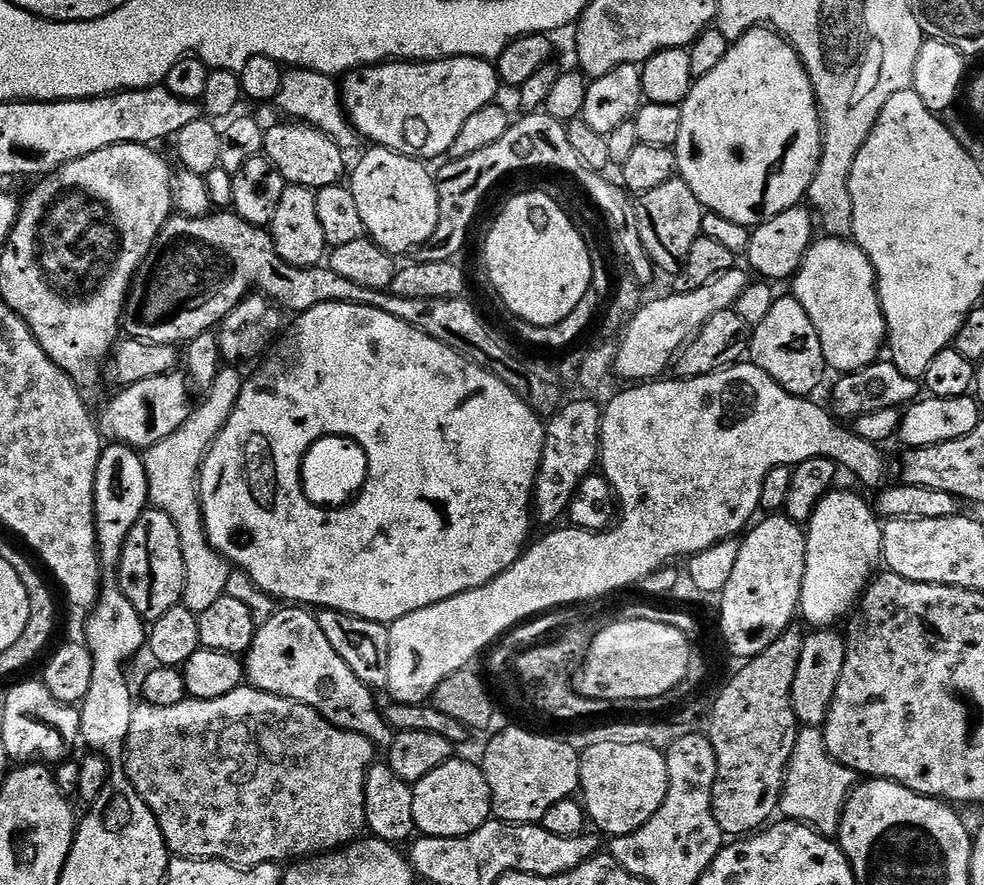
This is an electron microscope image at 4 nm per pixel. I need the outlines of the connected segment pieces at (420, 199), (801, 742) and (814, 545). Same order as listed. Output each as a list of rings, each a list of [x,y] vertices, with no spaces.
[[[379,146],[369,147],[369,152],[361,158],[356,164],[356,169],[351,169],[350,180],[352,176],[352,181],[350,181],[350,187],[352,193],[354,194],[354,202],[358,206],[358,210],[362,214],[362,222],[364,223],[364,230],[369,240],[373,240],[378,246],[382,246],[382,250],[386,250],[390,255],[403,258],[407,252],[415,253],[419,248],[421,248],[425,242],[430,238],[430,234],[434,234],[434,226],[438,226],[438,190],[436,189],[436,178],[435,175],[430,171],[428,173],[429,165],[427,163],[415,160],[413,156],[403,156],[398,154],[394,150],[389,148],[382,148]]]
[[[801,727],[796,733],[794,754],[790,754],[790,762],[784,775],[779,815],[785,820],[806,824],[823,836],[835,837],[840,830],[844,803],[848,801],[857,783],[857,773],[839,764],[826,750],[823,727]]]
[[[829,490],[818,502],[812,519],[806,525],[808,545],[806,546],[806,574],[802,578],[799,615],[816,630],[828,630],[840,619],[843,621],[857,607],[865,588],[877,575],[876,563],[884,555],[884,530],[877,513],[856,492]]]

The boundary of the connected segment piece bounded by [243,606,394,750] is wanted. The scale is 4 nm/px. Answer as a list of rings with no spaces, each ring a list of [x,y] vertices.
[[[307,607],[281,608],[284,609],[256,629],[256,637],[243,661],[247,683],[259,692],[310,706],[343,732],[362,734],[377,749],[387,750],[392,744],[394,729],[384,719],[381,705],[376,705],[373,689],[367,688],[358,674],[338,658],[338,650],[330,646],[326,634],[322,634],[322,626],[318,626],[315,615]]]

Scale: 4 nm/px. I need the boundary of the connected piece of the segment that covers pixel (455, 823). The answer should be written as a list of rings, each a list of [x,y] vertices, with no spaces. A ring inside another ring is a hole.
[[[453,758],[426,774],[412,789],[414,822],[420,836],[458,838],[478,830],[492,816],[492,795],[479,763]]]

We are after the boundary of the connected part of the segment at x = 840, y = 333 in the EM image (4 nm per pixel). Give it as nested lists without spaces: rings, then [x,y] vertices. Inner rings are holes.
[[[820,238],[809,247],[800,262],[800,268],[795,276],[791,277],[791,295],[810,314],[810,322],[814,322],[814,330],[818,330],[818,338],[822,342],[822,354],[825,365],[832,368],[836,374],[857,372],[868,364],[877,363],[876,356],[886,344],[886,329],[884,315],[880,305],[880,295],[876,289],[876,271],[872,268],[870,258],[854,242],[844,238]]]

